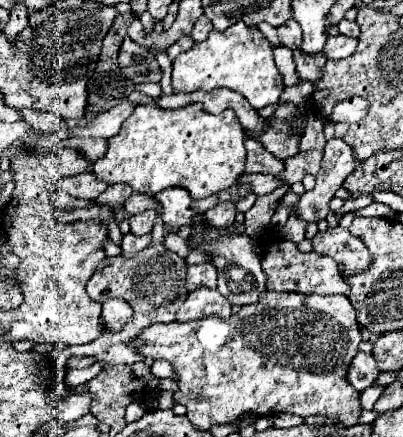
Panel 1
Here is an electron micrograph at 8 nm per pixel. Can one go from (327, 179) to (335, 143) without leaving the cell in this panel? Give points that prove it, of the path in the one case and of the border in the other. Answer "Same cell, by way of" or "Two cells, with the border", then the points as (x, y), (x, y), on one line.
Same cell, by way of (333, 173), (347, 152)

